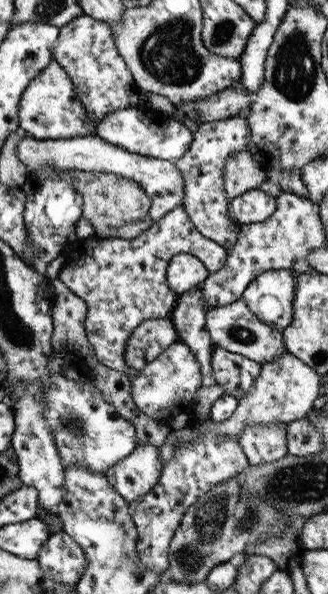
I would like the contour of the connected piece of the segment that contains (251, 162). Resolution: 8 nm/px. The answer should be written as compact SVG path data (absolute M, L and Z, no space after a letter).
M242 150L230 154L224 168L224 187L228 194L229 206L233 197L257 189L258 184L267 179L265 173L249 151Z

